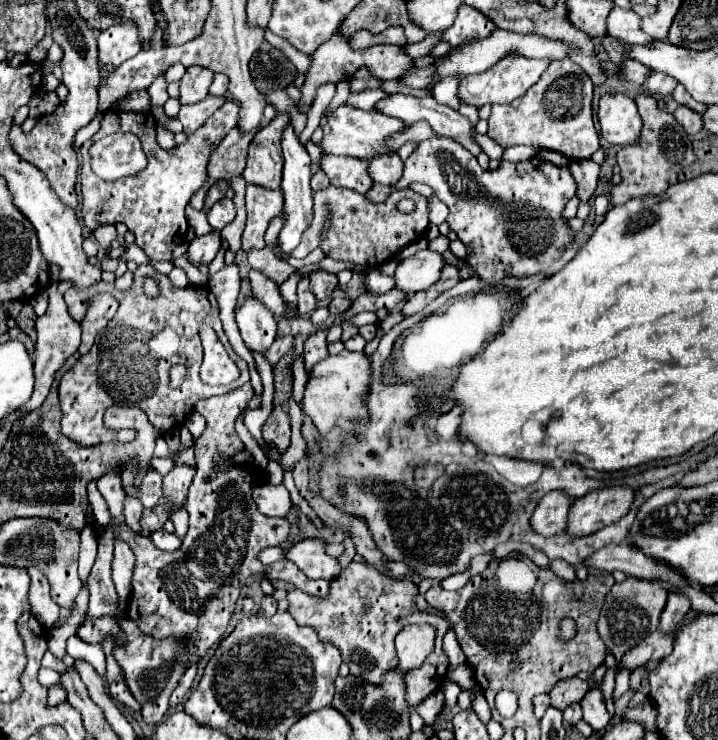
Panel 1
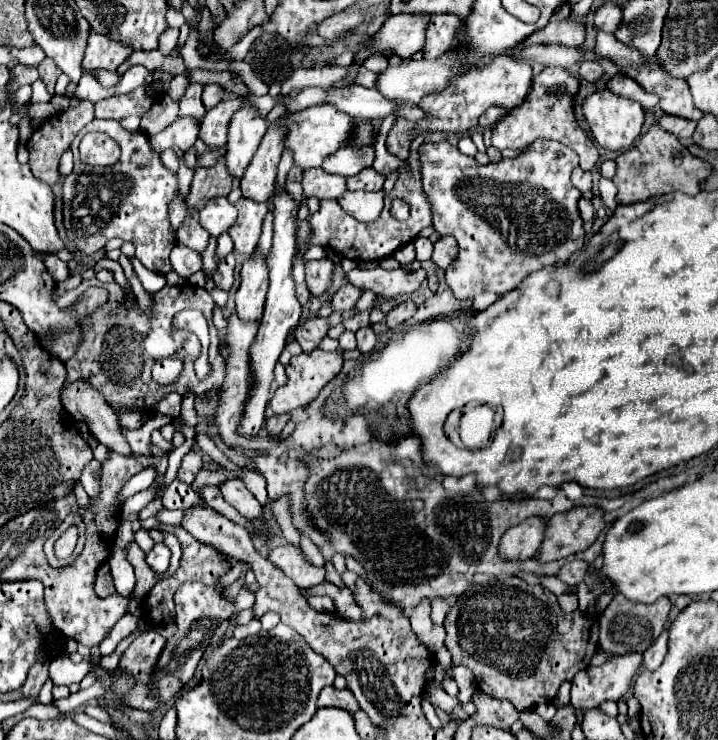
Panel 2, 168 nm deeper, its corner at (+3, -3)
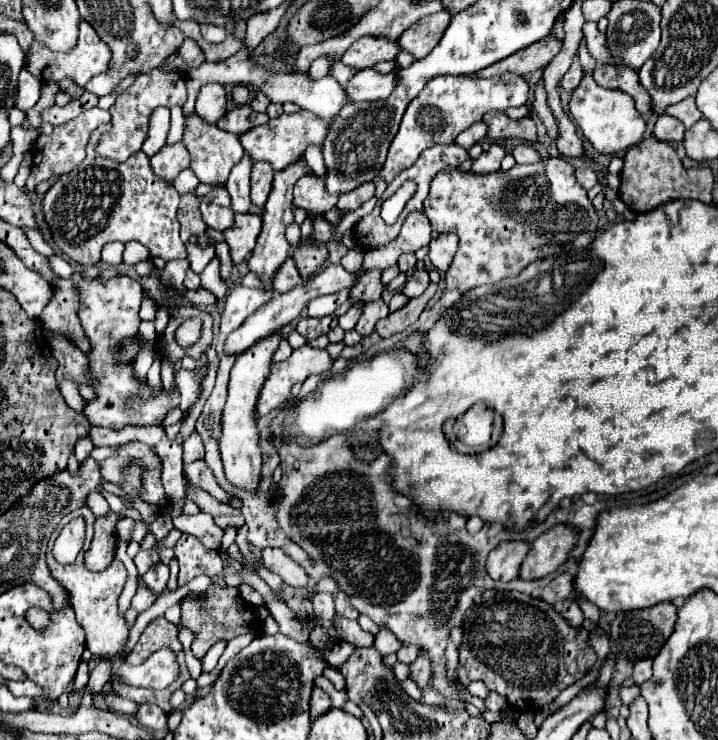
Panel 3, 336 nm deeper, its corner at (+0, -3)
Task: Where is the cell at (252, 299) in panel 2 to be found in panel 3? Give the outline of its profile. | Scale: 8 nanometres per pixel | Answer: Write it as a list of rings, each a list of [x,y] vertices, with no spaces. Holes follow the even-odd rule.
[[[298,160],[294,164],[290,164],[288,168],[284,170],[278,170],[274,174],[274,180],[272,180],[272,190],[270,190],[270,196],[264,204],[264,214],[262,214],[262,230],[256,238],[256,248],[252,252],[252,258],[248,260],[248,268],[252,272],[256,272],[264,284],[270,284],[272,282],[272,276],[276,274],[276,268],[280,268],[280,264],[284,264],[284,260],[288,258],[288,252],[290,252],[290,244],[284,236],[284,230],[288,224],[294,222],[294,212],[292,212],[292,188],[296,184],[298,178],[302,176],[308,176],[312,174],[312,170],[308,168],[306,160]]]

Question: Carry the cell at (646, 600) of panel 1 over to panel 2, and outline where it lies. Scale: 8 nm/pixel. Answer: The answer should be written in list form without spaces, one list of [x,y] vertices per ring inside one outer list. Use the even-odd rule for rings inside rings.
[[[615,596],[613,602],[603,610],[601,620],[599,620],[599,646],[601,650],[609,654],[629,654],[629,652],[645,652],[649,644],[661,634],[669,620],[669,610],[671,610],[671,600],[667,596],[659,598],[653,604],[641,604],[635,600],[629,600],[625,596]]]

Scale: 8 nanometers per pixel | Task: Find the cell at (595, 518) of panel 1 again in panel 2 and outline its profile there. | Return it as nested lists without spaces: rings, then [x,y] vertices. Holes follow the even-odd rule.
[[[573,506],[567,512],[555,514],[547,522],[545,540],[539,550],[539,560],[551,562],[551,560],[559,560],[559,558],[567,558],[571,554],[577,554],[577,552],[589,548],[597,540],[597,536],[601,534],[603,528],[605,528],[605,510],[601,510],[597,506]]]

